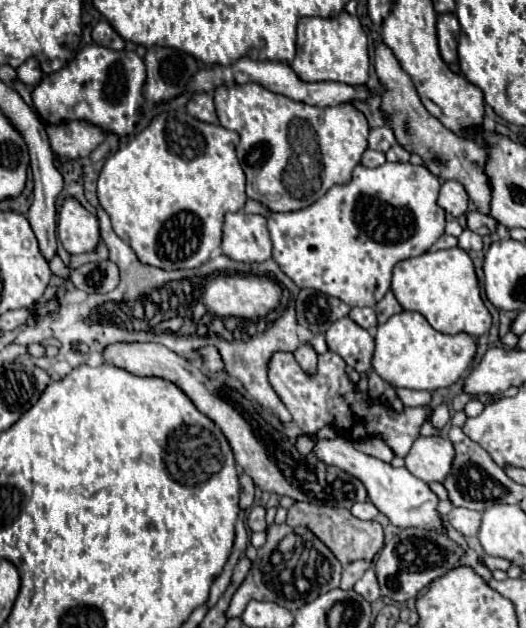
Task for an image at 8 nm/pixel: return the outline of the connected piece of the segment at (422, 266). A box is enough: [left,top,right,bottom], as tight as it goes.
[391,248,491,336]

